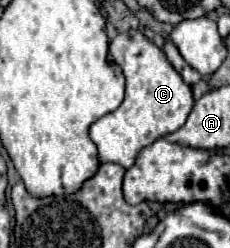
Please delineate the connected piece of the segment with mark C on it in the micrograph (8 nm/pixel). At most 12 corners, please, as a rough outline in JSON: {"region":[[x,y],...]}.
{"region":[[138,29],[110,41],[126,97],[90,127],[102,163],[128,169],[178,131],[196,99]]}

